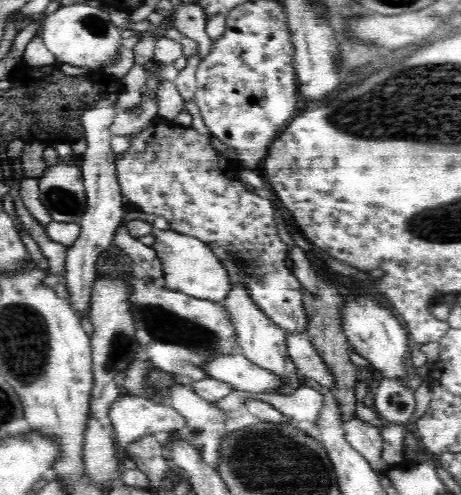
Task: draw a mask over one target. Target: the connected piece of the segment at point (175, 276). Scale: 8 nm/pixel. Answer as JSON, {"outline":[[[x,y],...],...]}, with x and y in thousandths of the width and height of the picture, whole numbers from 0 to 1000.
{"outline":[[[332,459],[330,475],[338,479],[338,487],[328,501],[338,505],[343,523],[354,531],[354,558],[347,570],[360,582],[421,602],[462,606],[464,610],[495,598],[503,582],[495,547],[447,491],[371,463],[349,465]]]}

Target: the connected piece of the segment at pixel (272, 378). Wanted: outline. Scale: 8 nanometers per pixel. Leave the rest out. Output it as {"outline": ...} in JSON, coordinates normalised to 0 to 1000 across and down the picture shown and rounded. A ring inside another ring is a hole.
{"outline":[[[516,707],[508,715],[477,717],[443,741],[460,764],[492,772],[508,788],[544,794],[594,794],[612,786],[616,770],[594,752],[560,741]]]}

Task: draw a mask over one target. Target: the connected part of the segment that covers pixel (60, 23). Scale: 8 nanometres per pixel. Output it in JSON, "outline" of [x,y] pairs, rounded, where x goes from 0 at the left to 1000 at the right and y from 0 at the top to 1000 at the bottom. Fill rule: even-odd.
{"outline":[[[191,2],[152,4],[130,12],[93,40],[91,79],[104,101],[128,127],[156,133],[189,133],[197,139],[221,137],[256,117],[265,73],[260,57],[239,38],[226,18]]]}

